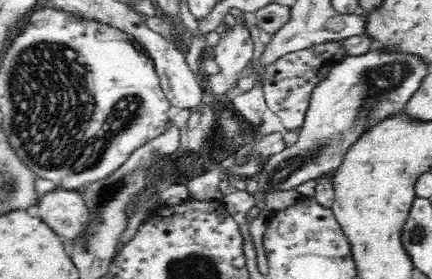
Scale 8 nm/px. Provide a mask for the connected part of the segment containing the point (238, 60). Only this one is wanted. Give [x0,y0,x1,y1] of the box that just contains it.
[204,23,255,94]

